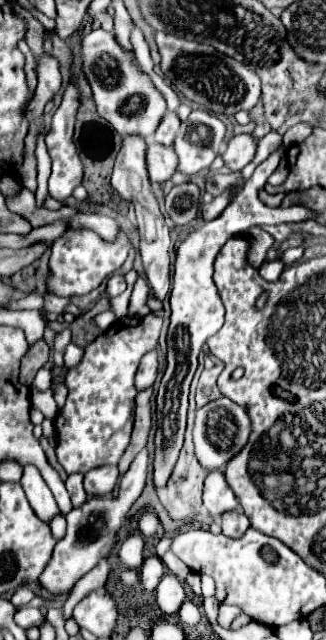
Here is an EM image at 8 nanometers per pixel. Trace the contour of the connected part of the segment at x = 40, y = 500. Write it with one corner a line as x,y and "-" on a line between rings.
27,465
23,469
21,485
23,485
23,491
25,491
25,495
29,499
29,505
35,511
35,515
49,525
53,521
53,515
59,515
61,511
55,505
55,499
53,499
51,489
43,481
43,477
39,477
39,471
35,467

